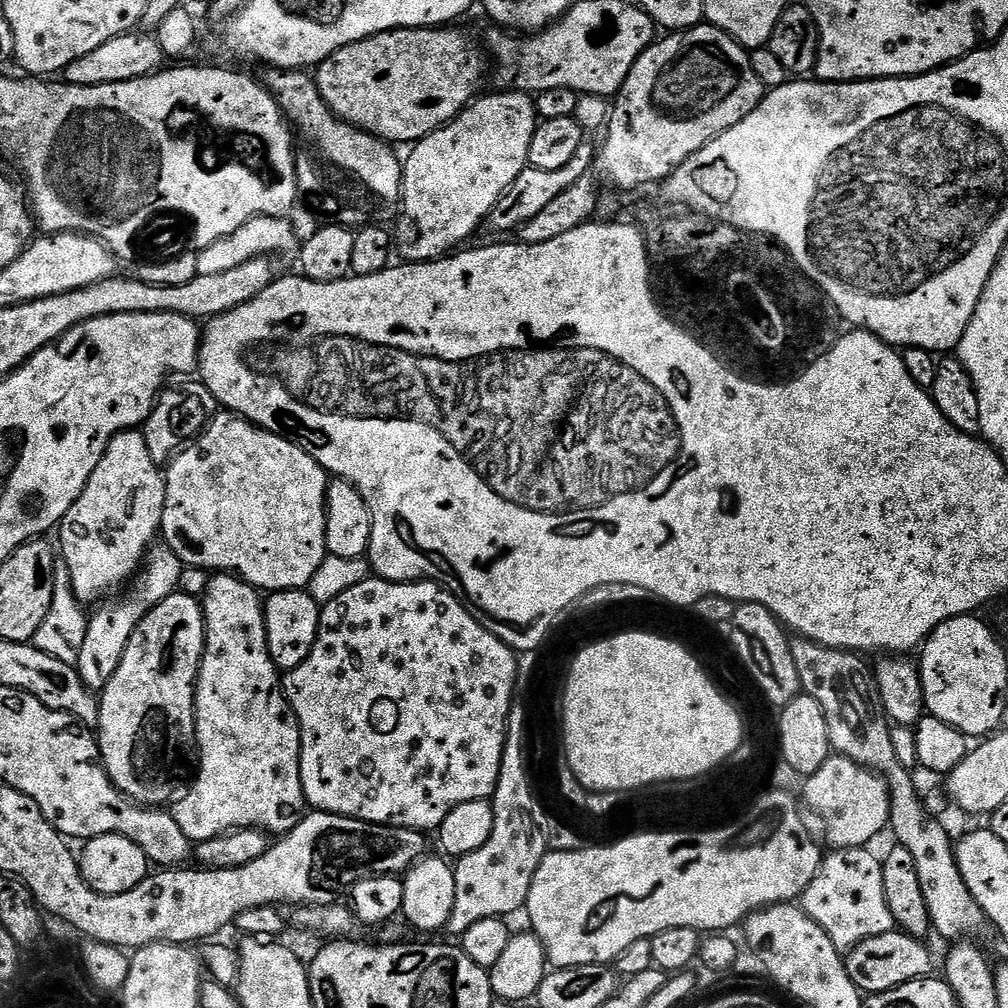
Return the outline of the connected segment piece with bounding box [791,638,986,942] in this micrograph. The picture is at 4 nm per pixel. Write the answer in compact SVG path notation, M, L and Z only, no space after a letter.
M796 638L791 641L792 657L794 658L794 670L798 670L798 678L803 695L814 698L818 706L826 714L826 726L830 734L833 753L850 758L855 764L878 776L884 777L888 785L888 797L892 803L890 815L890 829L896 836L897 845L906 850L914 857L914 870L918 870L918 886L922 886L922 898L926 898L926 910L928 911L928 922L933 933L937 932L947 942L960 942L985 927L986 917L978 906L978 902L970 894L966 882L960 873L960 867L956 865L956 854L954 851L954 840L948 837L948 832L940 824L931 824L928 821L928 812L916 793L916 784L912 781L913 773L902 767L895 756L891 746L889 734L889 721L883 711L878 710L877 701L874 699L874 684L870 679L870 672L864 669L864 664L859 655L847 652L841 648L831 648L815 644L812 640Z

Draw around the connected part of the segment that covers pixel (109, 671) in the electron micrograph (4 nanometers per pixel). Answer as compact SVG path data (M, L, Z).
M163 542L157 543L149 551L146 563L135 581L136 589L121 600L109 599L101 603L97 607L101 608L96 613L91 613L86 642L82 642L82 654L78 654L78 662L75 664L86 687L97 694L103 692L110 678L114 678L118 662L122 662L122 654L126 650L126 642L130 642L130 634L134 634L138 622L142 622L142 618L151 608L158 606L158 602L162 602L181 587L180 575L183 572L186 572L186 565L174 554L174 550L170 550Z

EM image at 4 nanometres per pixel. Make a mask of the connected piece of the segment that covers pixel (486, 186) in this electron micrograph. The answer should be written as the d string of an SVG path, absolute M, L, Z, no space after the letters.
M496 90L493 96L482 96L473 99L472 103L463 112L455 116L449 124L444 124L438 130L430 133L429 136L424 136L420 140L415 141L411 145L410 151L412 153L409 154L408 160L406 156L406 159L403 161L404 177L400 183L400 206L398 215L394 220L394 225L396 224L396 228L394 227L394 248L401 261L427 262L429 260L438 260L449 255L453 250L459 249L463 245L460 243L463 240L470 239L479 230L480 224L482 228L482 225L494 210L498 198L502 198L502 194L512 185L514 178L518 178L518 174L522 174L522 170L529 167L530 138L534 138L534 130L538 123L535 99L529 93L511 90Z

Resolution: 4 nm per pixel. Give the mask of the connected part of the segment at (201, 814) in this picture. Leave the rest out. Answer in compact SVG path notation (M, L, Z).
M216 574L213 580L204 588L202 607L204 609L204 657L200 663L200 673L196 679L196 711L194 713L194 741L200 747L200 777L192 784L192 789L171 805L170 811L174 822L186 834L186 838L193 842L209 840L215 836L222 836L235 832L238 828L259 828L265 834L283 834L289 832L306 815L306 801L302 790L302 774L300 773L300 724L288 699L284 697L282 676L276 663L270 658L268 639L266 638L266 622L264 621L264 600L261 593L252 584L240 579L235 574Z

